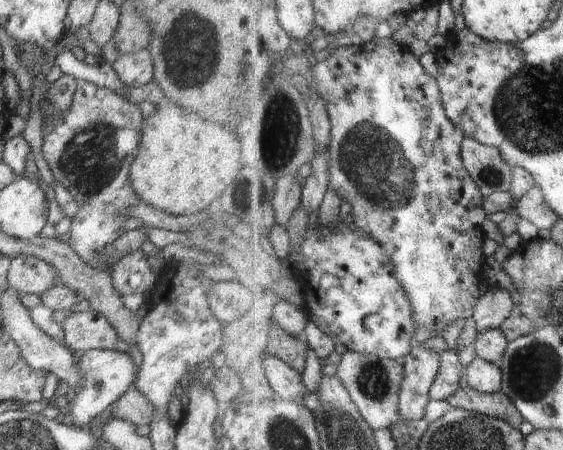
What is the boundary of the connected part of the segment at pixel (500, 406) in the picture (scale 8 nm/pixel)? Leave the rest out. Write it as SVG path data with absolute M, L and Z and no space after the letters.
M468 387L448 400L453 407L463 407L479 414L502 418L516 429L522 429L524 416L517 405L503 392L484 393Z

